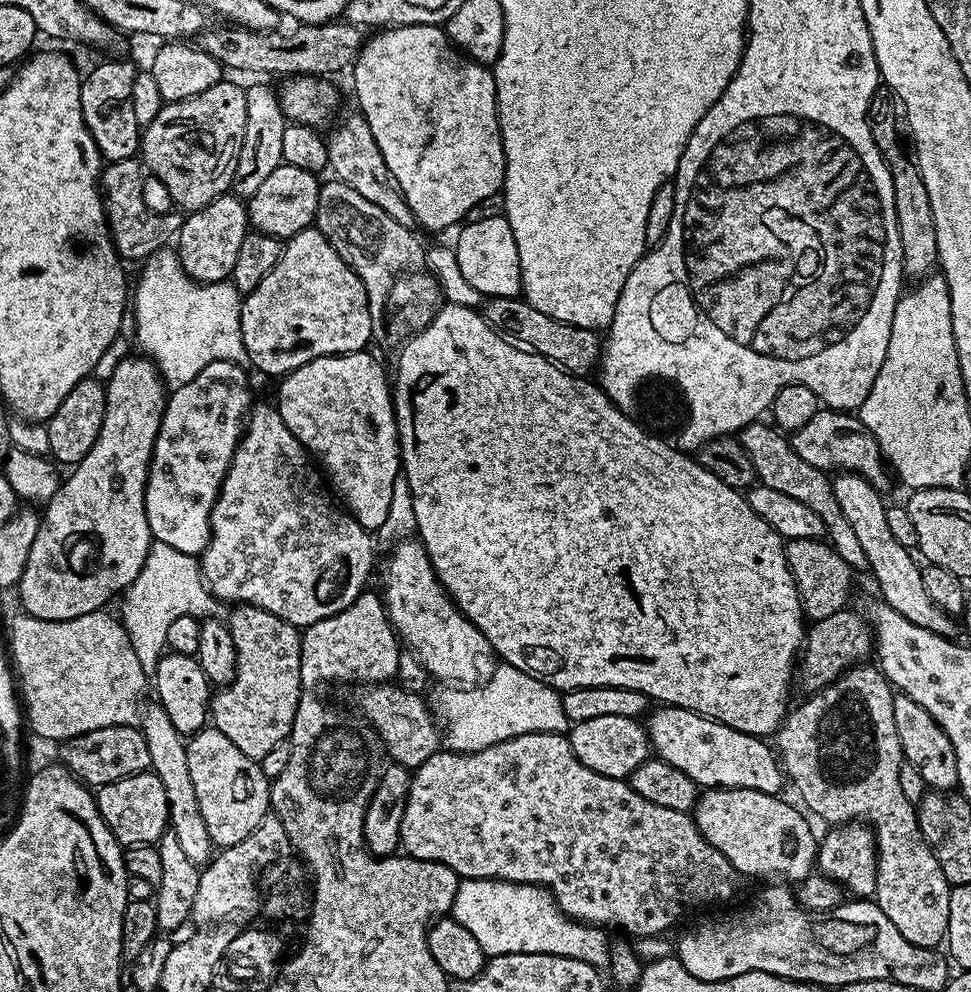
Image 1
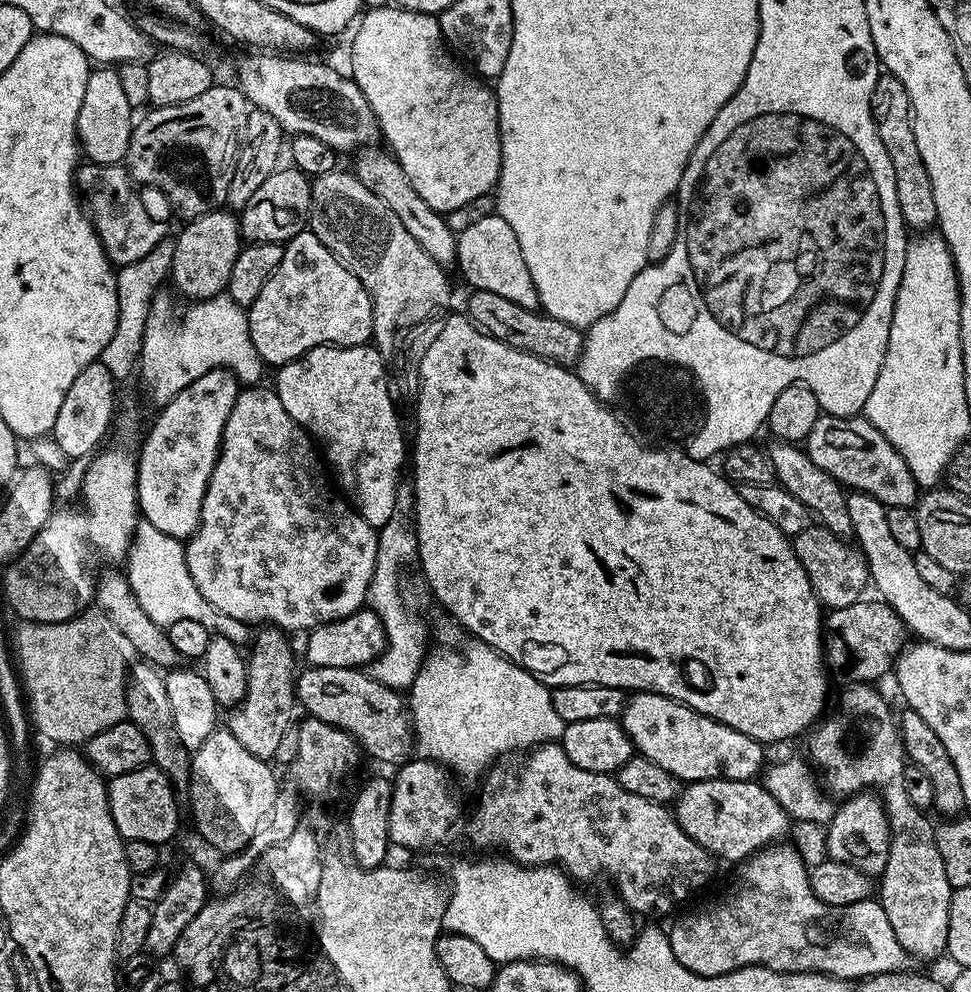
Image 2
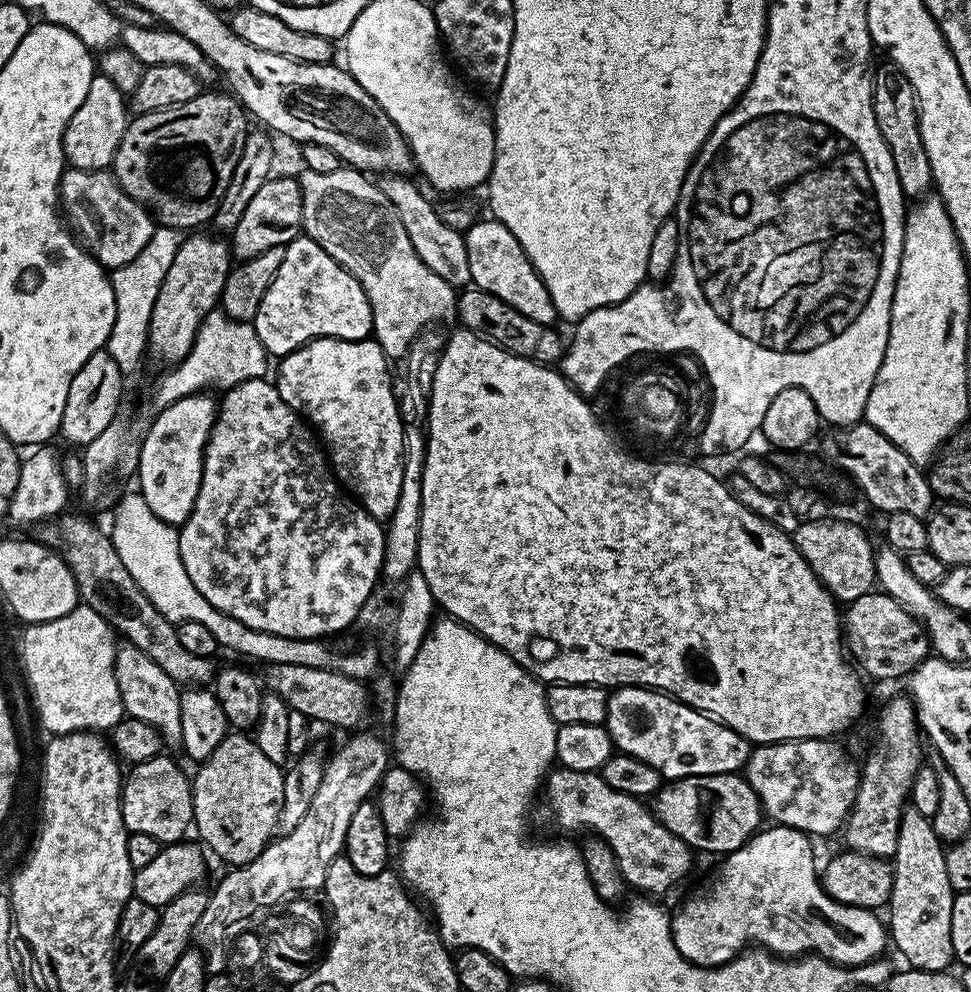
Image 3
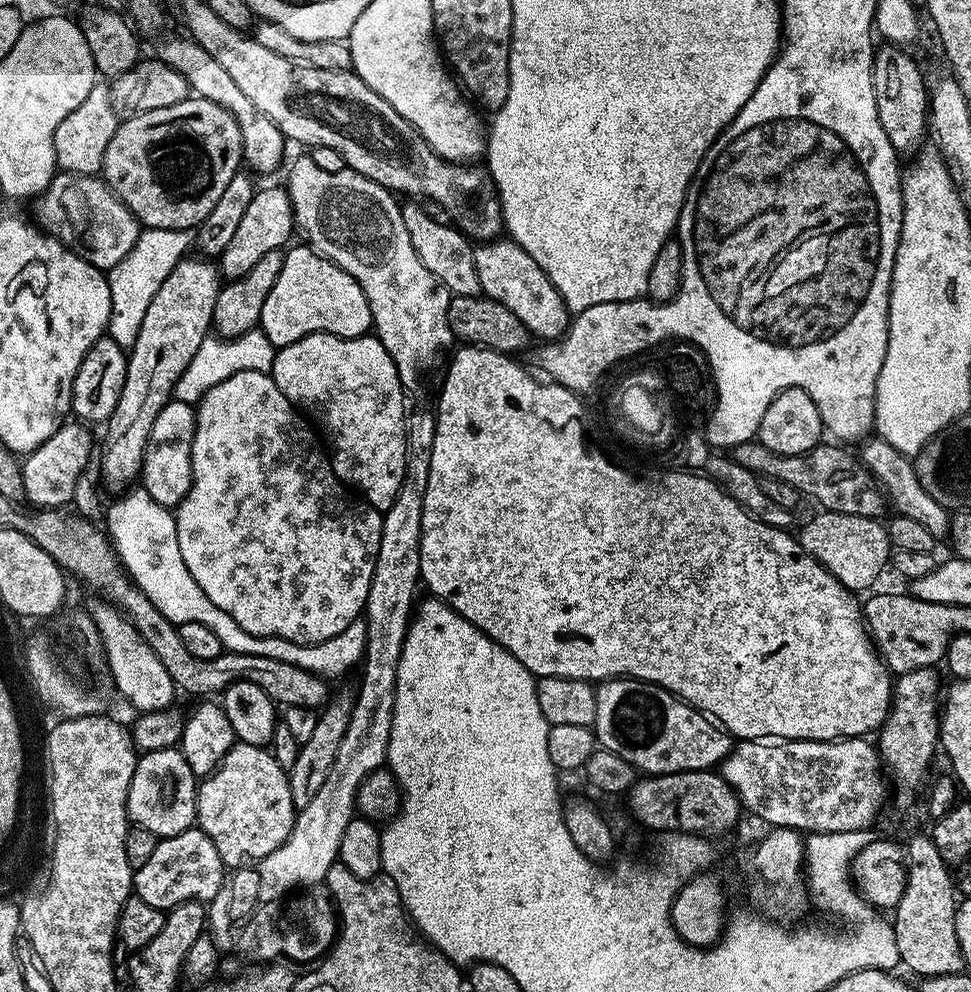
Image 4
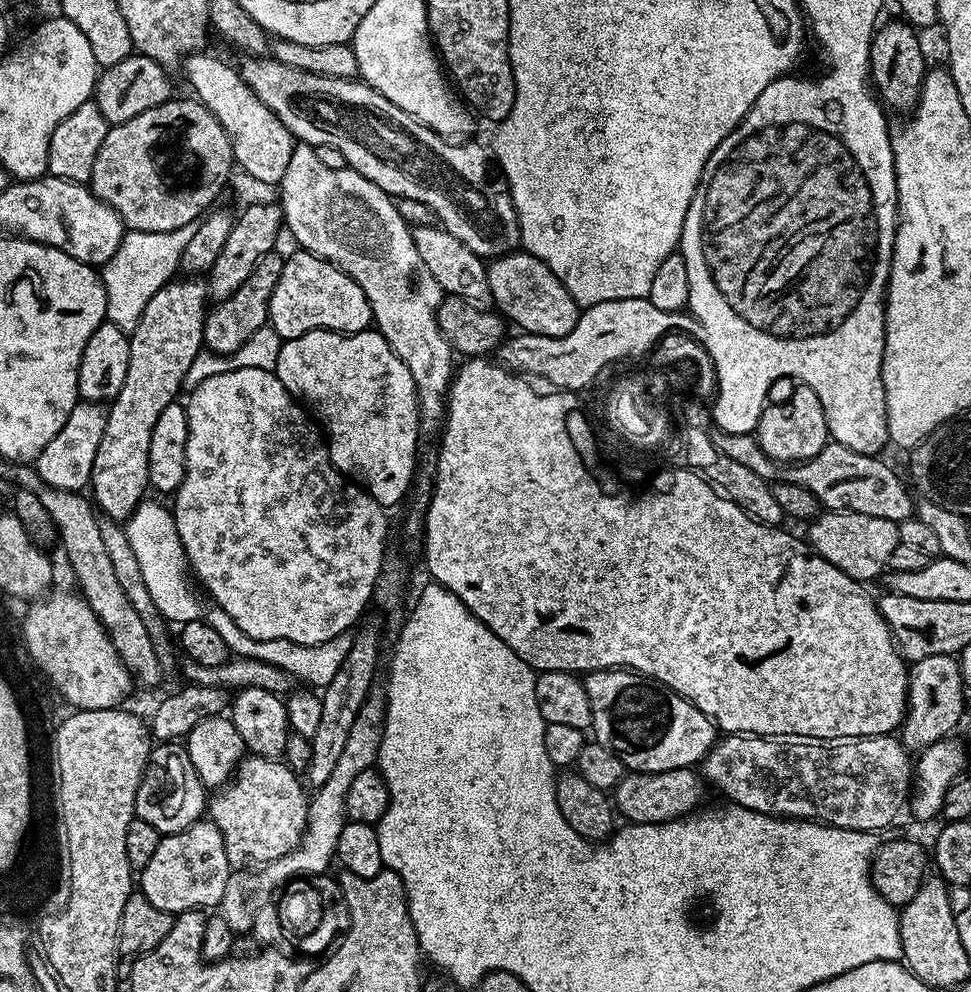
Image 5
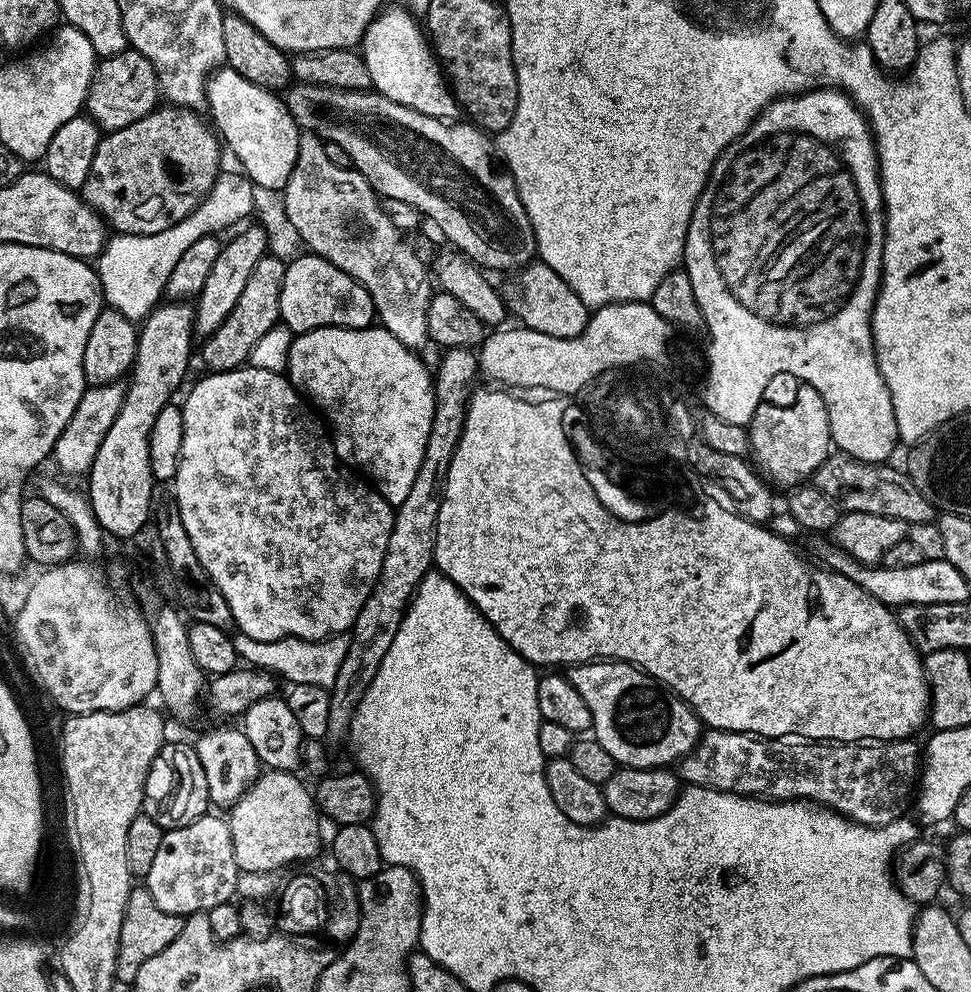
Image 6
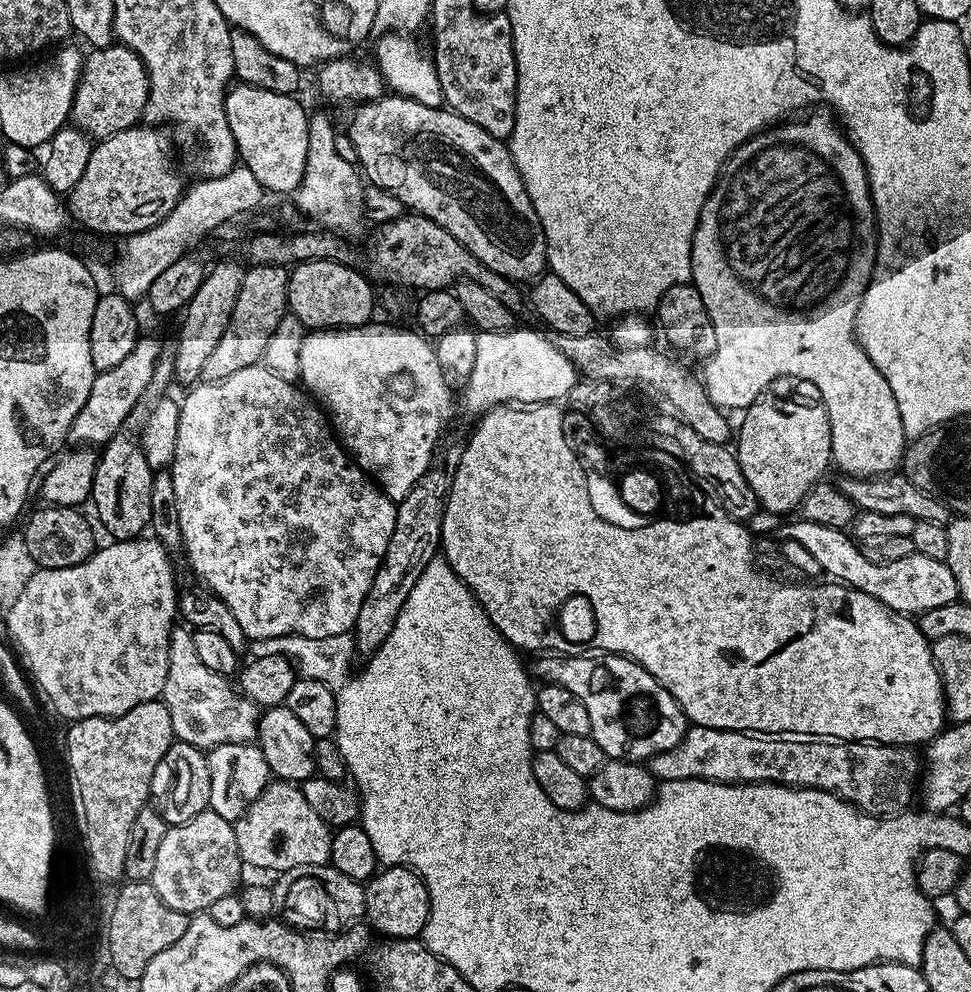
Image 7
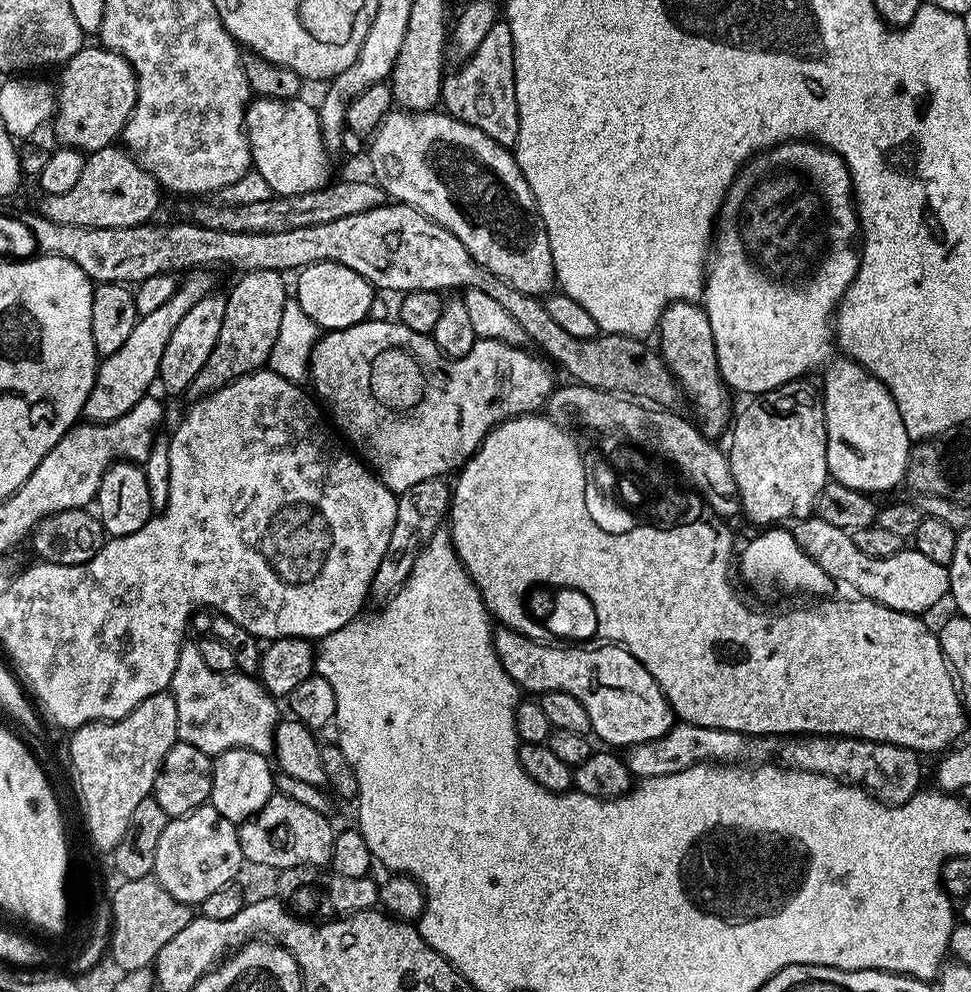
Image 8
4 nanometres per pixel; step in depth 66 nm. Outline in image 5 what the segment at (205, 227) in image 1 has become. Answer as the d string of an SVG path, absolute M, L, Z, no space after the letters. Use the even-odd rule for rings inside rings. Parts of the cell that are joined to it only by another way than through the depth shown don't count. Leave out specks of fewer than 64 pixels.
M173 278L166 286L162 286L162 290L158 290L158 294L154 294L154 298L150 298L150 302L146 302L142 318L129 335L130 366L126 366L126 382L122 382L122 390L118 390L107 409L106 430L102 430L102 442L98 442L98 450L94 454L94 470L90 481L90 496L95 507L110 519L127 521L132 511L145 499L147 492L144 491L149 491L150 438L154 434L154 426L158 426L162 410L173 404L179 397L176 395L182 392L190 362L194 362L204 348L204 317L209 304L208 286L203 279Z

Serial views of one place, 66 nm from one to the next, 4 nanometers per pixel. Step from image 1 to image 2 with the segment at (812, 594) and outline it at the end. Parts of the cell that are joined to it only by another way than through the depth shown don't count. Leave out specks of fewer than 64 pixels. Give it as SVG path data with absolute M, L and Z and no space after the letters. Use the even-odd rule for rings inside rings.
M810 526L791 537L791 542L794 554L798 554L798 562L802 562L802 570L806 570L806 578L810 578L814 594L825 609L850 606L865 595L864 587L867 589L870 584L868 561L855 543L845 537L835 536L823 526Z

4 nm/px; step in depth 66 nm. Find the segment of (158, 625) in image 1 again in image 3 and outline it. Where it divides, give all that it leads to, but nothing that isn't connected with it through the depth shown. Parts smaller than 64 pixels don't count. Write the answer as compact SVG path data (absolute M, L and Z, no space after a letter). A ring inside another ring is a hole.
M139 491L128 492L116 504L112 512L112 528L110 527L112 545L118 550L118 558L122 558L122 566L130 570L130 578L138 582L142 594L150 598L154 607L173 624L182 622L202 622L202 626L210 626L210 634L214 634L217 645L221 649L229 648L232 652L241 652L252 660L264 660L270 664L297 664L310 666L324 657L326 648L323 639L291 640L274 634L256 632L248 628L238 618L230 618L222 610L212 604L211 599L203 591L196 589L193 573L186 570L180 557L180 534L175 524L162 522L150 506L146 506L146 498Z

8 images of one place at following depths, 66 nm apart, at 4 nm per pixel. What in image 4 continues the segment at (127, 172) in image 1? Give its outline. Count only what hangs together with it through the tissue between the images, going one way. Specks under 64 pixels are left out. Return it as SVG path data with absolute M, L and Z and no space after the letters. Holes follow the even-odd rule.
M57 171L47 190L35 197L35 204L35 223L59 244L64 244L74 254L78 254L83 260L90 262L90 266L101 270L118 266L118 262L122 262L122 258L126 258L126 254L130 254L130 249L134 247L134 242L138 242L142 231L142 225L136 219L136 215L108 189L107 184L99 175L83 176L73 172Z

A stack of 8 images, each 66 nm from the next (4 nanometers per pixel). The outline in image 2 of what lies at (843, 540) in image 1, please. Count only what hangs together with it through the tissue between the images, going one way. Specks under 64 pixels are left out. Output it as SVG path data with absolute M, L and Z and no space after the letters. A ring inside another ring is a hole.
M772 442L766 448L769 463L772 464L773 474L780 487L784 488L798 502L802 502L809 513L816 516L823 527L829 528L835 536L845 538L852 536L852 523L850 522L850 510L848 509L848 497L844 485L840 484L826 470L818 470L814 462L810 462L807 452L803 447L792 442Z

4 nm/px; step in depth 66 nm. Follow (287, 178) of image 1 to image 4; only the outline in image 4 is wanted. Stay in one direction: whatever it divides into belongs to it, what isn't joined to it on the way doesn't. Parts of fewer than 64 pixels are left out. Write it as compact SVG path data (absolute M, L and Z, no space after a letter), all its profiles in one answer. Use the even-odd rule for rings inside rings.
M287 187L264 188L253 191L250 206L246 206L246 214L238 222L234 238L226 250L218 258L220 275L225 281L237 280L250 270L262 258L262 254L270 254L270 250L281 250L289 243L288 239L294 236L294 221L292 219L292 203L288 197Z

